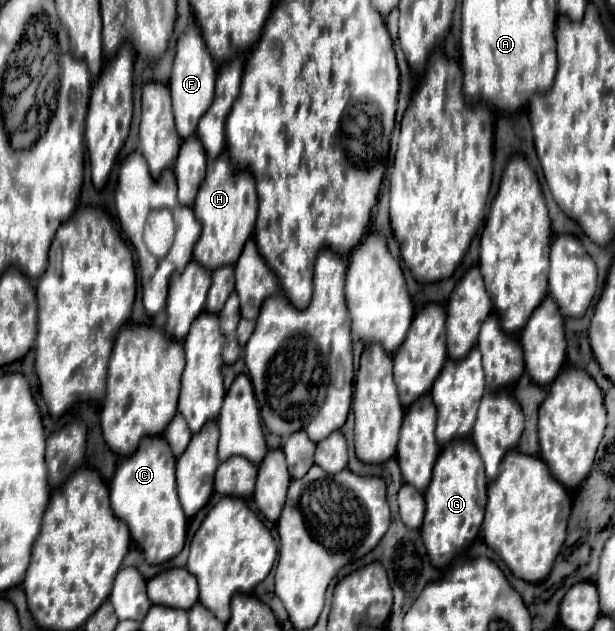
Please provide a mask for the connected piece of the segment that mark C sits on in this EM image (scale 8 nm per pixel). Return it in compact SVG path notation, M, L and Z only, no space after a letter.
M161 436L145 438L133 456L119 460L109 490L113 514L129 526L133 542L143 552L147 564L163 564L183 550L187 518L177 496L175 456Z

